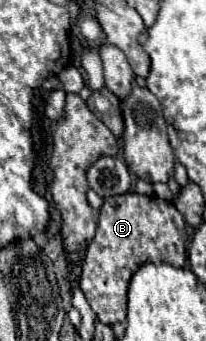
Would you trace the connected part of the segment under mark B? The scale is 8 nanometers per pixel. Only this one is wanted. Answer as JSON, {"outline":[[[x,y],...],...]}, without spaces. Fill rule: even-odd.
{"outline":[[[125,193],[105,199],[81,275],[81,289],[105,325],[123,323],[127,315],[127,283],[143,263],[169,263],[184,267],[187,260],[186,222],[173,203],[155,195]]]}

